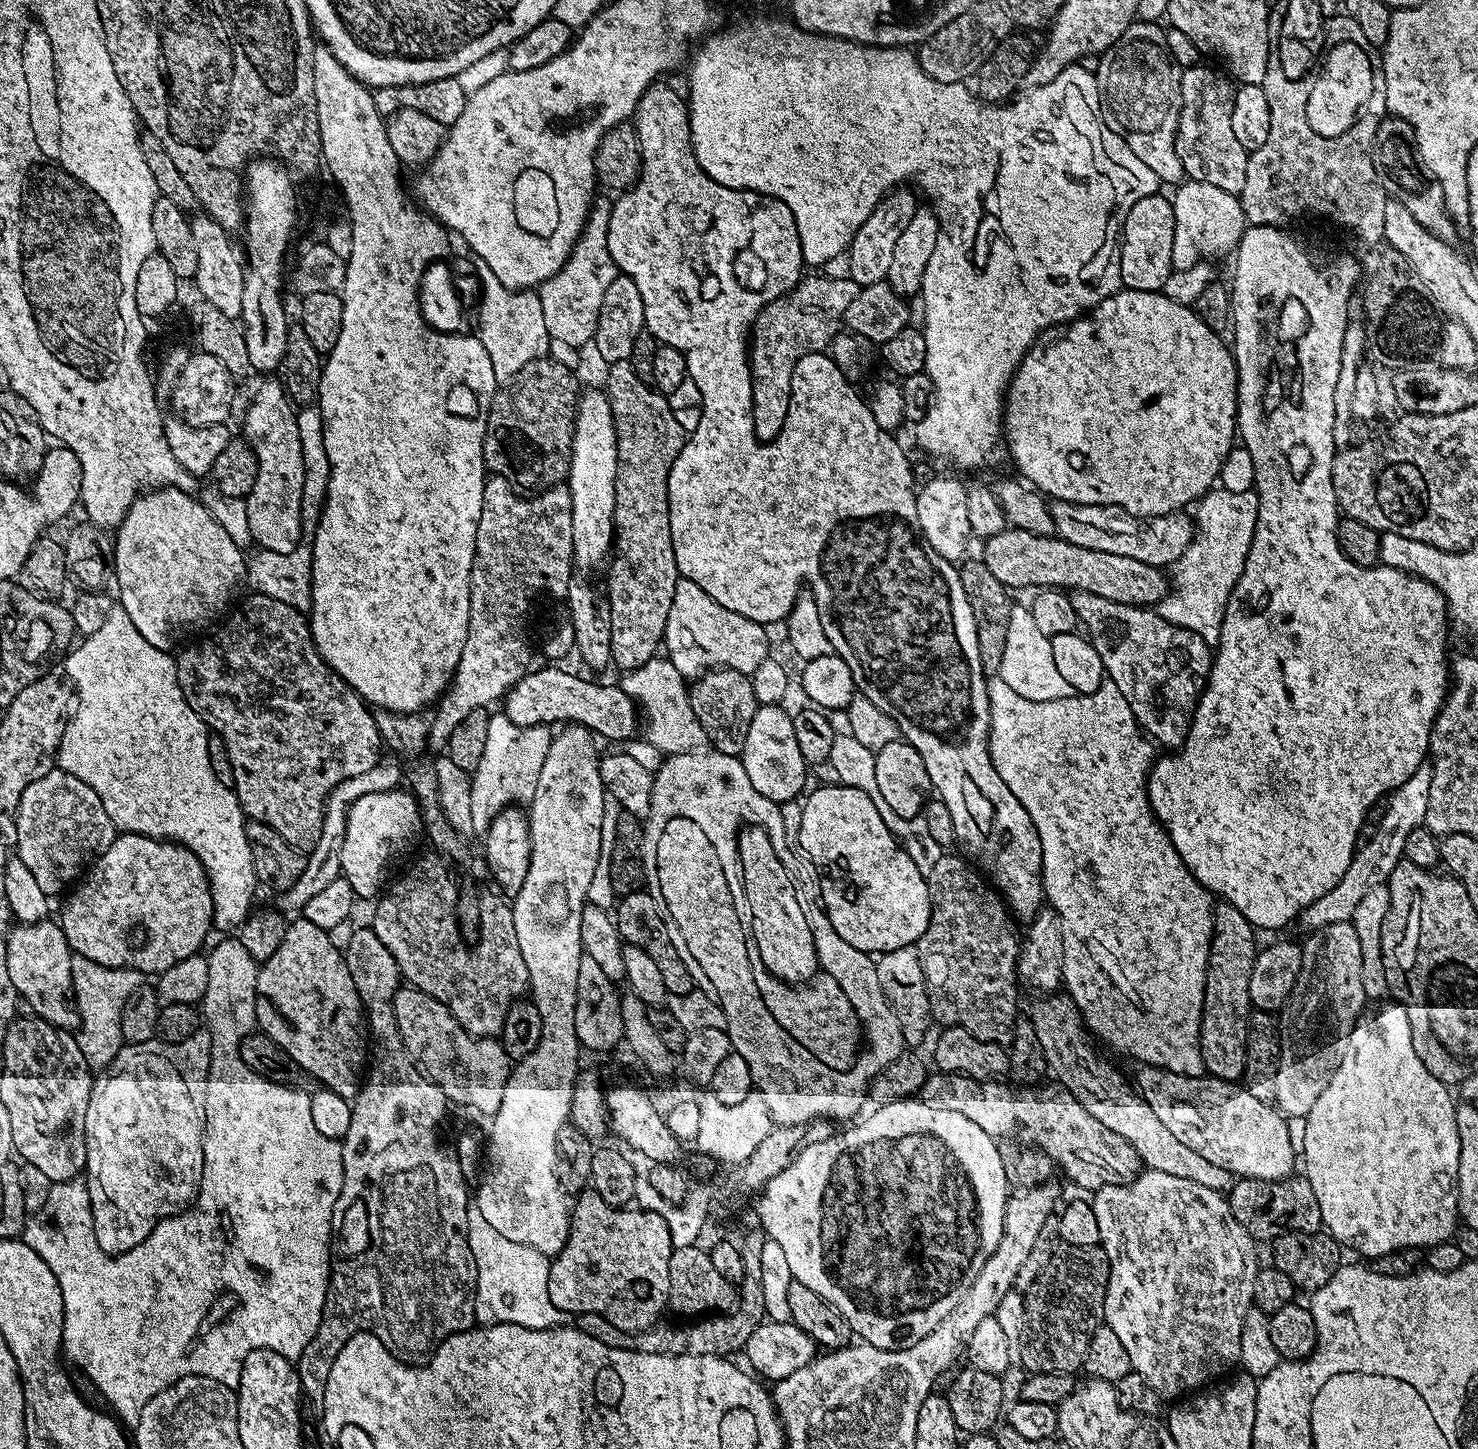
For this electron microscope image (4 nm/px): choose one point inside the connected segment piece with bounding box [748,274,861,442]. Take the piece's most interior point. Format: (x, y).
(788, 331)

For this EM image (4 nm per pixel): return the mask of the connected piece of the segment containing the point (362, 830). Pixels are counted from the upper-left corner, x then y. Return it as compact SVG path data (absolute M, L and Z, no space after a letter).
M395 787L389 792L366 794L349 808L348 824L339 850L338 868L342 879L350 882L352 893L358 898L375 897L385 887L384 875L388 867L411 846L416 831L421 831L420 806L416 797L411 791L400 791L399 787Z

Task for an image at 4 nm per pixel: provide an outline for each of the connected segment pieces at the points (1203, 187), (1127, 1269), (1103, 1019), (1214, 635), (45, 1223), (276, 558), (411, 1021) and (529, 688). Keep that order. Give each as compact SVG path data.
M1185 179L1183 183L1175 189L1176 196L1171 197L1172 206L1174 208L1174 246L1173 246L1173 266L1175 271L1181 272L1190 266L1201 263L1205 258L1212 258L1208 256L1224 256L1235 253L1236 248L1240 245L1240 237L1246 231L1246 221L1244 219L1244 208L1240 205L1239 195L1235 192L1227 192L1226 190L1218 190L1218 186L1210 186L1210 182L1198 182L1197 180Z
M1144 1170L1129 1184L1107 1184L1097 1188L1091 1206L1094 1210L1094 1218L1098 1218L1100 1244L1108 1252L1111 1260L1103 1323L1110 1330L1114 1330L1114 1334L1118 1334L1122 1346L1126 1346L1126 1354L1130 1354L1132 1371L1142 1374L1142 1378L1146 1378L1146 1382L1150 1382L1150 1386L1154 1386L1154 1390L1160 1397L1176 1396L1175 1398L1180 1398L1193 1390L1203 1389L1205 1385L1212 1382L1207 1382L1207 1380L1222 1375L1227 1368L1235 1369L1240 1363L1240 1351L1242 1350L1242 1322L1254 1306L1252 1299L1254 1298L1254 1278L1258 1271L1256 1254L1258 1244L1244 1229L1242 1222L1238 1222L1238 1218L1234 1218L1228 1205L1227 1195L1224 1192L1210 1190L1210 1186L1198 1186L1198 1182L1190 1182L1190 1178L1177 1178L1174 1174Z
M992 678L988 680L988 701L988 749L994 762L994 770L998 770L1002 782L1010 786L1010 794L1014 794L1014 798L1022 802L1026 814L1030 814L1042 846L1044 894L1047 903L1056 911L1056 919L1062 930L1062 984L1067 995L1080 1007L1080 1014L1093 1033L1100 1032L1106 1043L1113 1044L1118 1051L1125 1052L1136 1060L1141 1060L1141 1065L1163 1068L1165 1072L1173 1072L1179 1076L1205 1075L1200 1053L1200 1015L1204 1009L1204 979L1212 941L1214 897L1197 882L1194 874L1190 874L1186 862L1182 862L1178 850L1174 850L1170 838L1164 832L1164 827L1152 814L1148 801L1148 769L1154 763L1153 741L1137 724L1126 698L1120 696L1120 691L1110 679L1105 679L1100 688L1087 694L1036 702L1027 701L1010 690L1006 682Z
M1209 490L1200 497L1194 508L1192 541L1177 558L1176 577L1171 577L1170 591L1158 605L1160 616L1166 618L1166 622L1202 634L1210 646L1220 640L1224 611L1244 569L1244 558L1252 545L1252 530L1257 518L1258 502L1252 492L1234 494Z
M220 938L210 951L212 966L212 983L214 996L216 992L216 1032L214 1031L214 1063L207 1084L202 1088L202 1107L204 1109L205 1137L216 1136L216 1144L209 1143L204 1154L204 1169L200 1179L200 1190L196 1193L194 1203L178 1216L170 1216L160 1221L158 1234L147 1236L141 1244L119 1254L109 1254L98 1246L98 1238L94 1234L94 1218L90 1206L90 1194L87 1183L83 1179L64 1180L61 1184L53 1184L50 1198L46 1202L43 1218L29 1219L24 1225L22 1239L54 1270L54 1278L58 1278L58 1286L62 1286L64 1299L64 1343L62 1352L73 1361L75 1367L85 1371L91 1381L96 1382L98 1390L108 1399L107 1407L118 1417L124 1426L134 1426L142 1414L142 1406L154 1398L162 1390L166 1390L174 1382L187 1376L214 1378L230 1389L240 1387L242 1362L246 1362L246 1354L255 1348L274 1350L293 1362L299 1361L302 1350L310 1346L310 1338L318 1330L322 1322L322 1310L328 1293L328 1273L330 1271L330 1229L332 1211L340 1191L344 1185L342 1170L341 1141L326 1138L326 1134L318 1134L318 1126L314 1126L314 1118L310 1118L311 1095L307 1091L287 1088L281 1084L270 1082L254 1070L244 1072L242 1058L238 1054L235 1043L244 1039L257 1027L256 1023L256 974L257 961L253 960L250 950L242 946L239 938Z
M304 406L296 413L298 422L298 442L302 442L302 534L298 546L290 550L290 554L274 554L256 550L246 564L246 580L253 593L274 598L278 602L286 602L286 606L294 606L294 610L307 613L312 607L312 543L316 527L320 524L320 515L324 509L324 499L328 493L330 482L330 458L326 458L326 442L324 427L319 407Z
M411 986L401 987L392 999L392 1009L408 1055L448 1095L449 1101L465 1104L476 1112L495 1114L510 1071L508 1055L499 1039L471 1036L438 998L430 998L430 994Z
M556 664L530 670L514 687L508 689L502 702L503 715L515 725L532 726L574 723L587 728L597 737L604 737L617 744L637 735L638 706L619 685L602 685L568 672Z

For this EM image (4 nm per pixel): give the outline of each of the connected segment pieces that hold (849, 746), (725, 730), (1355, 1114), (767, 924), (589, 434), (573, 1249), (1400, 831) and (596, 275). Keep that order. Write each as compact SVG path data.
M838 735L834 740L833 749L830 750L829 760L837 769L843 787L860 789L870 798L876 812L882 817L884 828L890 830L892 836L900 841L901 849L907 854L908 860L914 862L915 868L926 878L931 870L934 870L935 863L944 855L944 849L931 837L924 817L901 818L887 805L886 798L879 792L878 782L875 781L875 753L853 736Z
M729 667L705 672L703 676L695 677L691 681L688 690L688 701L690 706L694 706L694 714L698 718L698 722L702 722L704 732L714 745L715 750L722 754L739 757L748 746L750 722L754 722L754 714L758 707L754 698L754 686L751 679L745 673Z
M1384 1002L1377 1012L1371 1010L1365 1011L1357 1020L1354 1030L1350 1030L1350 1042L1346 1046L1346 1054L1342 1054L1342 1066L1338 1066L1338 1070L1334 1070L1334 1074L1330 1078L1330 1082L1326 1086L1326 1090L1322 1090L1318 1102L1314 1102L1314 1106L1309 1110L1304 1124L1304 1148L1302 1144L1302 1172L1303 1175L1310 1182L1310 1186L1314 1190L1314 1198L1318 1198L1318 1210L1322 1210L1322 1218L1324 1219L1323 1227L1326 1229L1329 1236L1333 1236L1340 1245L1345 1249L1353 1248L1356 1252L1361 1252L1364 1256L1369 1258L1377 1258L1384 1254L1390 1254L1392 1251L1400 1251L1403 1248L1421 1248L1427 1250L1433 1248L1436 1244L1449 1243L1455 1237L1456 1229L1461 1223L1460 1207L1458 1206L1458 1150L1460 1143L1458 1142L1458 1122L1456 1121L1456 1104L1454 1103L1454 1096L1450 1093L1449 1085L1443 1084L1438 1078L1434 1078L1434 1074L1430 1074L1430 1070L1426 1070L1426 1066L1422 1066L1422 1058L1418 1058L1418 1054L1414 1054L1414 1042L1410 1038L1410 1018L1406 1018L1406 1010L1401 1004L1395 1002Z
M745 827L739 833L737 854L740 856L743 896L750 902L750 914L754 914L754 930L750 938L758 942L762 966L787 984L807 985L817 975L820 963L814 924L800 905L800 896L792 885L793 877L786 870L782 858L774 854L774 842L770 842L766 829Z
M581 391L576 404L576 431L572 433L572 465L566 481L572 495L572 558L577 569L596 568L609 559L616 535L617 474L618 442L607 391Z
M585 1190L571 1205L566 1246L548 1265L550 1302L565 1314L602 1314L606 1322L614 1322L623 1332L641 1332L655 1328L669 1307L670 1254L673 1250L671 1226L667 1215L637 1210L632 1206L611 1208L602 1194Z
M1425 762L1418 770L1414 770L1414 774L1410 774L1410 778L1406 778L1406 782L1402 782L1402 786L1392 789L1383 805L1385 808L1380 816L1380 825L1373 830L1368 841L1365 839L1357 847L1356 855L1352 857L1350 866L1346 866L1346 874L1342 874L1338 886L1334 886L1334 890L1326 890L1322 898L1310 902L1310 906L1306 906L1306 910L1300 913L1298 924L1301 924L1304 930L1330 926L1334 922L1351 921L1354 910L1358 910L1358 902L1362 902L1362 897L1369 890L1374 890L1374 886L1388 883L1394 866L1398 866L1398 862L1404 859L1406 837L1410 835L1410 830L1421 827L1424 823L1431 777L1431 763Z
M597 195L588 211L588 221L576 239L568 261L546 283L539 285L538 295L542 302L542 314L546 318L546 330L553 341L568 348L580 348L596 334L598 314L602 310L602 298L606 289L618 274L614 258L608 249L608 231L613 201L607 195Z

